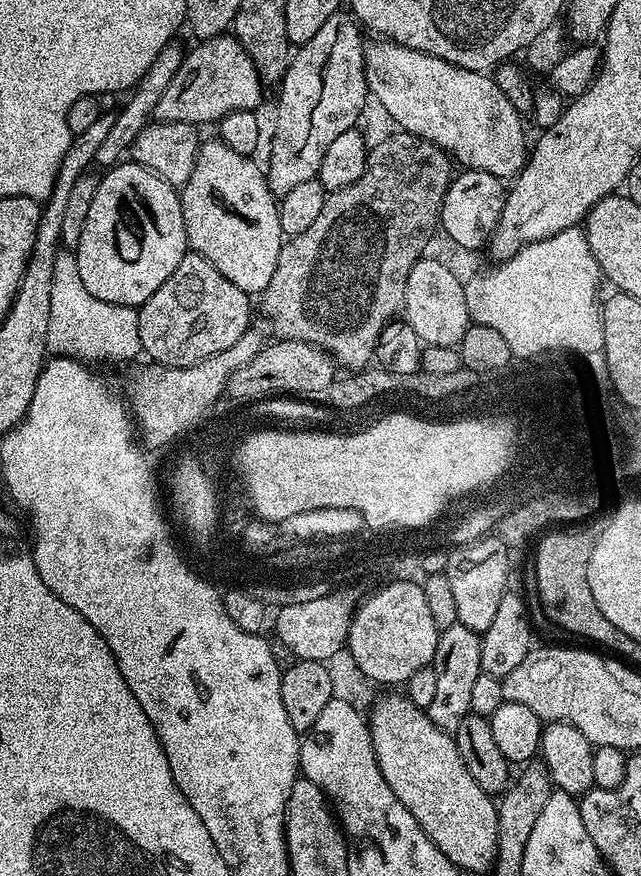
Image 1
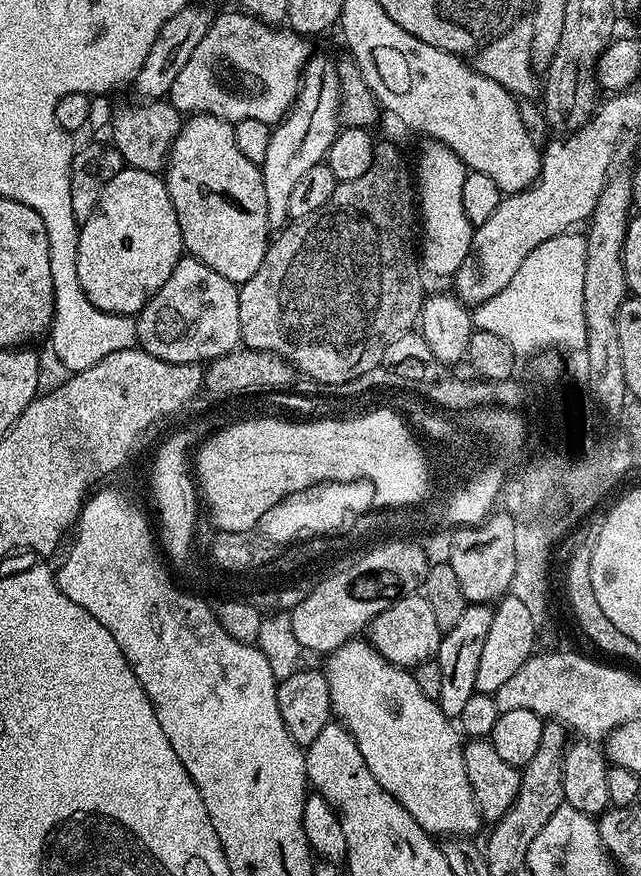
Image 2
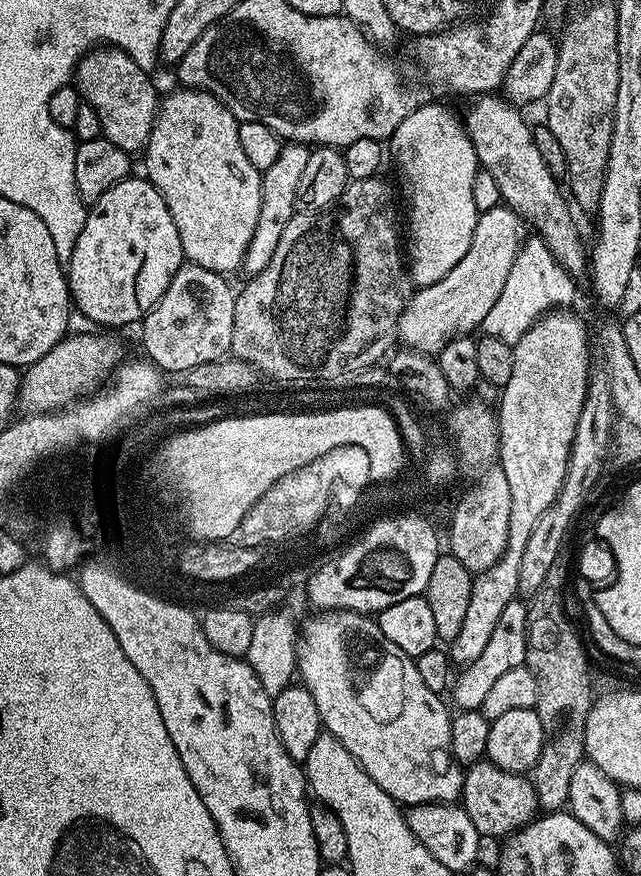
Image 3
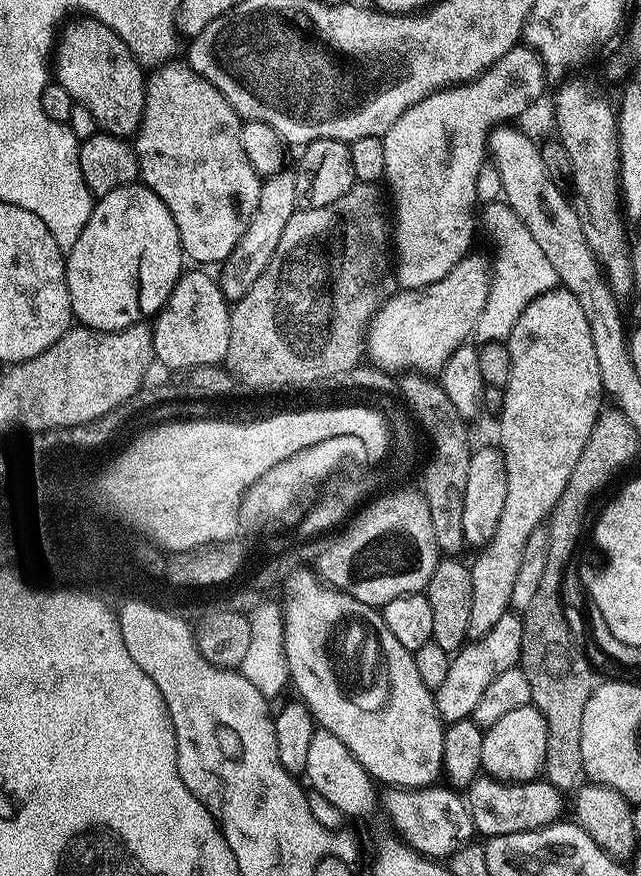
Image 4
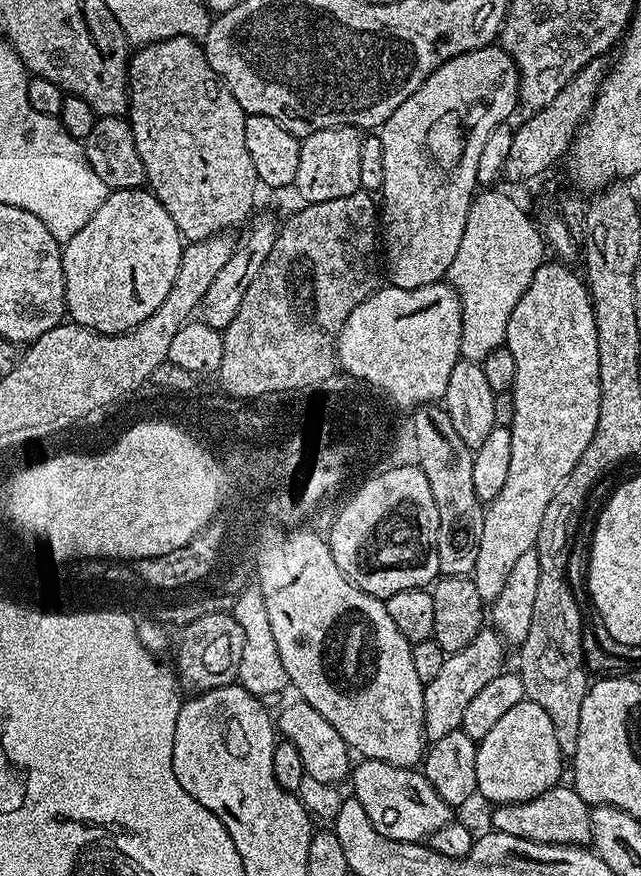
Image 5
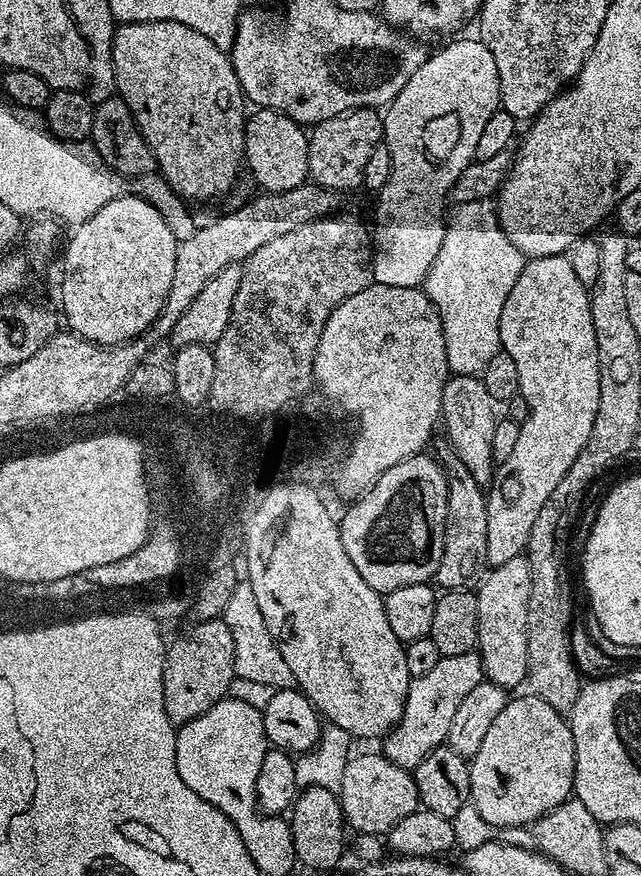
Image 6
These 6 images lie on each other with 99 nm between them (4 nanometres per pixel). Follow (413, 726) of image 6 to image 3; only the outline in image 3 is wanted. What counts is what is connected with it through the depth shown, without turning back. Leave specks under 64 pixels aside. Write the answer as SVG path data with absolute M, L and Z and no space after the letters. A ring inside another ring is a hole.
M517 598L502 610L502 618L498 618L498 626L494 626L494 634L490 634L490 642L486 642L486 650L474 658L474 662L463 665L455 677L450 689L450 700L457 709L465 712L475 712L486 702L486 694L494 687L496 680L506 670L523 668L526 664L526 626L528 625L528 606L523 599Z

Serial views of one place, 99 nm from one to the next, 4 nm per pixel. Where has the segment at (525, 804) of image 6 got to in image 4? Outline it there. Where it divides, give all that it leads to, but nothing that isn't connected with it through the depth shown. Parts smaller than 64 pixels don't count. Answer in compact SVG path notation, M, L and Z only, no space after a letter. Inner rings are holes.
M532 704L504 715L494 726L484 729L481 769L493 780L527 784L543 773L546 762L546 718Z

